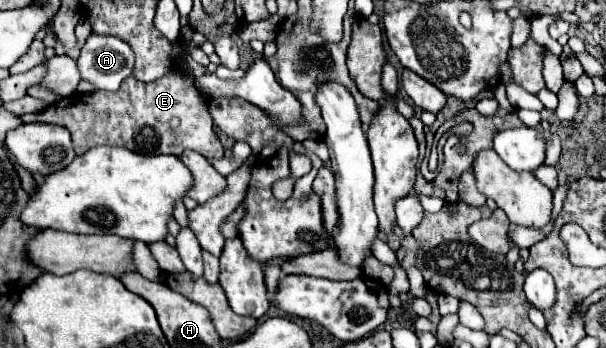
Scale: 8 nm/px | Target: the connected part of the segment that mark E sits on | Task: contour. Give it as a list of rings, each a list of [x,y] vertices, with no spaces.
[[[167,73],[153,83],[141,83],[127,77],[115,93],[73,93],[47,109],[21,117],[23,123],[43,121],[69,129],[77,155],[87,153],[97,145],[119,145],[141,155],[177,155],[185,149],[197,151],[203,157],[223,157],[221,141],[213,129],[213,121],[207,111],[207,99],[195,89],[193,83],[181,73]]]

